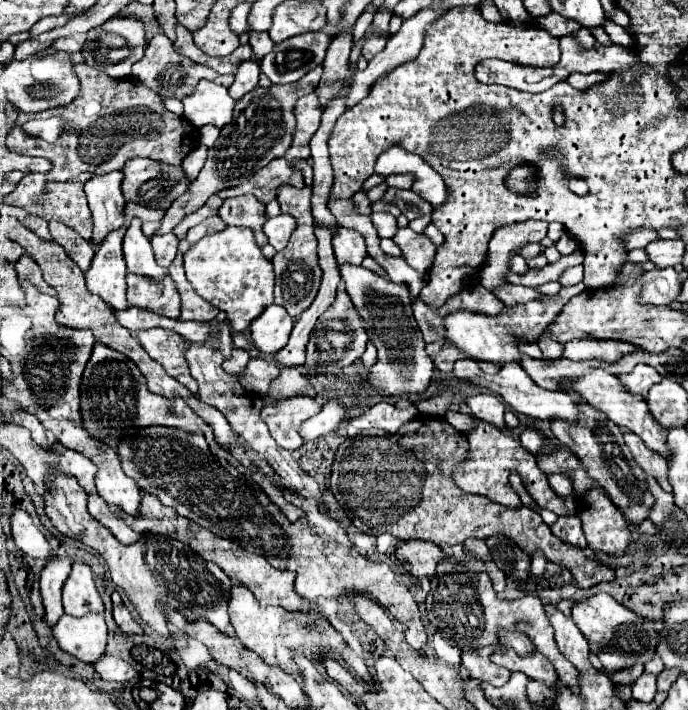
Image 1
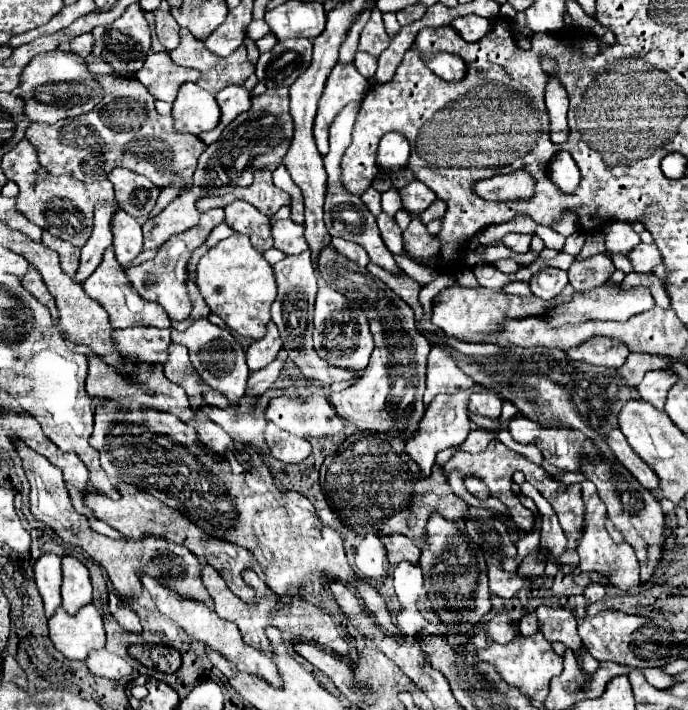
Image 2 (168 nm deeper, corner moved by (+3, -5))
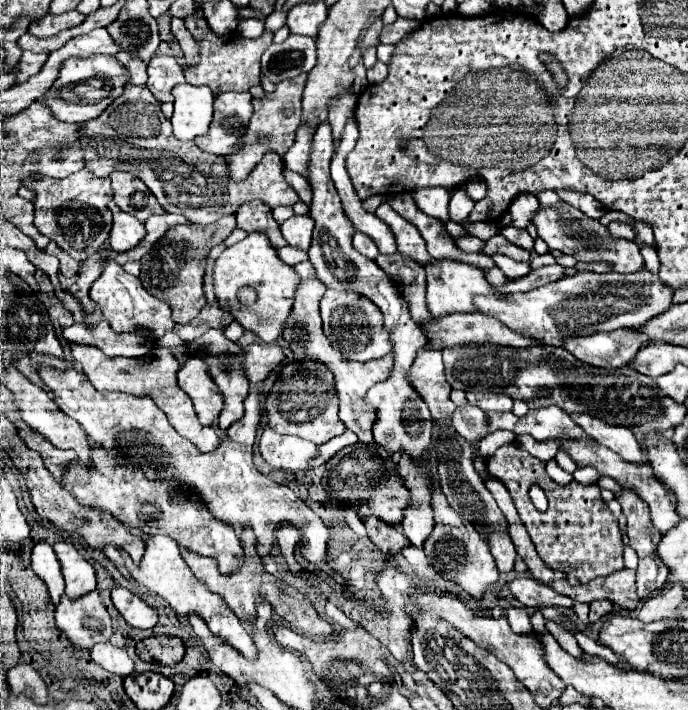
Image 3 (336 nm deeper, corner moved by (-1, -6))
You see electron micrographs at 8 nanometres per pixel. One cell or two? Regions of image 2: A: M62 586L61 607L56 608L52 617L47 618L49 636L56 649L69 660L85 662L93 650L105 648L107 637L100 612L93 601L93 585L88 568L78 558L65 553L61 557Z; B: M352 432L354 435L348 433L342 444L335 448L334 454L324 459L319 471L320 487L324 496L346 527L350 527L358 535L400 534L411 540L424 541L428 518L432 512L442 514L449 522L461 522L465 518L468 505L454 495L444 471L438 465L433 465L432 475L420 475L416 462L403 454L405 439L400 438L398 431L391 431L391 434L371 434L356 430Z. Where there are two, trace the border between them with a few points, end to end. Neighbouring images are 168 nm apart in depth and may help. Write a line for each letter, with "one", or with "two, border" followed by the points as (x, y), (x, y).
A: two, border (90, 602), (85, 603), (72, 614), (61, 607)
B: one

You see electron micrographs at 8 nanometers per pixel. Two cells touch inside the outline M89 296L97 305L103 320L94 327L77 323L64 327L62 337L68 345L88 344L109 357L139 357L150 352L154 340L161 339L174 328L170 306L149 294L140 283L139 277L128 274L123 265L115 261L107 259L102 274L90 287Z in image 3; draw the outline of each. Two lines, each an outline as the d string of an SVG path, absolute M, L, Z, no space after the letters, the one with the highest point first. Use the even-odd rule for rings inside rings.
M107 259L102 274L90 287L89 296L114 332L137 333L157 340L174 328L170 306L149 294L140 283L139 277L128 274L123 265L115 261Z
M106 319L97 322L94 327L86 324L73 324L64 327L62 337L66 344L85 344L94 346L109 357L144 356L153 348L153 339L137 333L117 333L112 330Z

